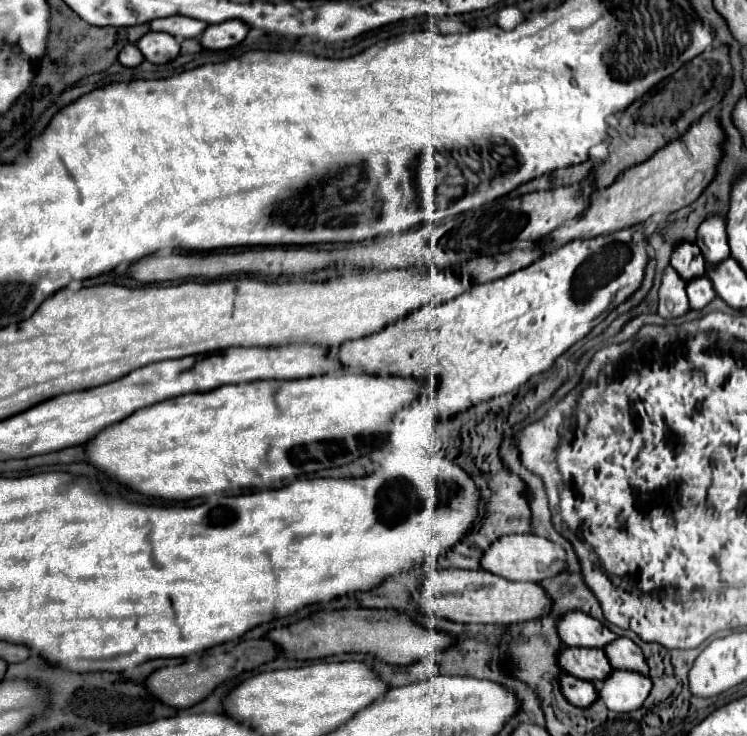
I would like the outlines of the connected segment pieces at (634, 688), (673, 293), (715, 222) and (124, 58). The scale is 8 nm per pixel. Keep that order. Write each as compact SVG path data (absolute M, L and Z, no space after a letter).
M613 669L609 679L603 679L597 687L597 699L611 711L629 713L643 705L651 691L651 679L637 671Z
M665 267L661 277L661 287L659 287L659 309L657 309L661 317L673 319L689 311L685 285L687 283L677 275L673 267Z
M709 215L697 229L697 247L707 263L721 263L729 257L725 219L721 215Z
M125 45L123 51L119 53L119 63L125 67L137 67L143 63L141 51L137 51L137 45Z

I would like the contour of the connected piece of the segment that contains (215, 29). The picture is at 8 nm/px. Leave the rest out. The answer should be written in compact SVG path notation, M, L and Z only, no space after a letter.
M225 21L219 25L209 25L205 29L205 35L201 35L201 45L205 49L229 49L235 47L243 41L243 37L247 35L247 25L241 21Z

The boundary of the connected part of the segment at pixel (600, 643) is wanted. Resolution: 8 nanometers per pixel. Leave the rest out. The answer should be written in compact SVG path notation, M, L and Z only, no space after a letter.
M567 611L557 623L557 633L561 635L561 641L567 647L575 645L575 647L601 649L613 639L617 639L615 633L611 633L605 625L585 615L583 611Z

